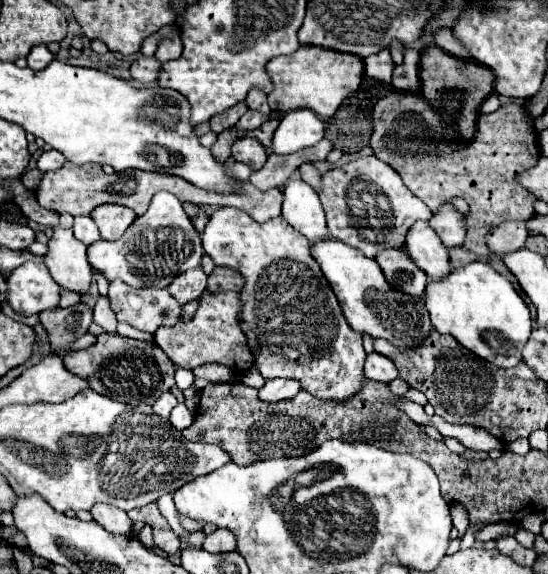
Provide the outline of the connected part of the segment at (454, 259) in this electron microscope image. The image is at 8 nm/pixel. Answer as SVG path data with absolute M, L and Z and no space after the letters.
M463 246L451 248L451 250L449 250L449 256L451 256L451 266L453 266L453 268L461 268L461 266L467 266L469 262L473 262L473 260L479 260L477 254L465 250Z

